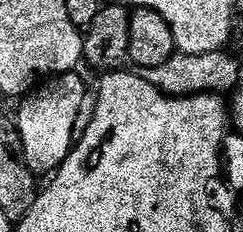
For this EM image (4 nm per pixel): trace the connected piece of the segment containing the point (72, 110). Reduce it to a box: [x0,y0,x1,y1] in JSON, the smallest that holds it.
[17,72,89,172]

